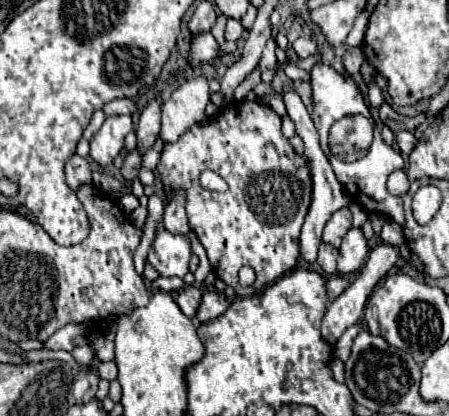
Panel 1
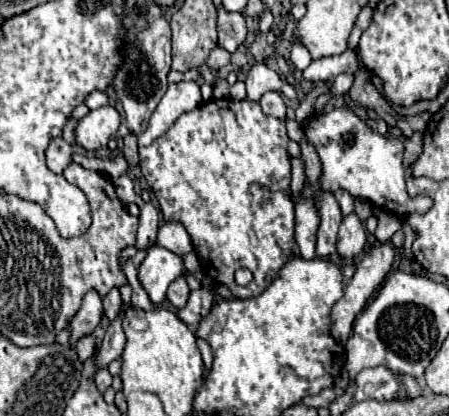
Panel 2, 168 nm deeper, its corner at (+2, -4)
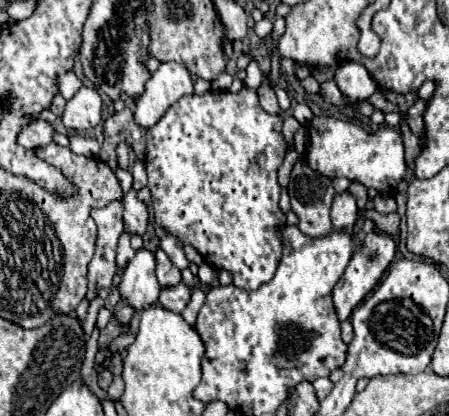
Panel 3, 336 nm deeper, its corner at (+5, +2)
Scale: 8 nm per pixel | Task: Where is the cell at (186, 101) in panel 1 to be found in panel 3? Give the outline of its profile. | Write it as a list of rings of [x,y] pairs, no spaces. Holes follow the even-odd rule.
[[[162,63],[158,71],[152,73],[144,95],[136,101],[134,119],[140,127],[150,129],[156,125],[164,113],[184,95],[194,93],[194,83],[188,69],[180,63]]]

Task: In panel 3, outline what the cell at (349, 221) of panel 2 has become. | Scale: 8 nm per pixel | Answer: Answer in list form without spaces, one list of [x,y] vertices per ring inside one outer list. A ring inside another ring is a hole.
[[[340,193],[332,203],[332,225],[336,231],[352,231],[358,219],[356,199],[350,193]]]

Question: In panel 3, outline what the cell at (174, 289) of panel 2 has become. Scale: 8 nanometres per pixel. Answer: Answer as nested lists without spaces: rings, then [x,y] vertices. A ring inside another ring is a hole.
[[[156,251],[156,275],[162,287],[174,287],[182,281],[180,269],[172,265],[172,261],[168,259],[168,255],[164,251]]]

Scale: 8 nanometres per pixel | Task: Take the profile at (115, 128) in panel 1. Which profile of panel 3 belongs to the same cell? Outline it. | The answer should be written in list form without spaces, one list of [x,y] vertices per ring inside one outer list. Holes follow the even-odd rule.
[[[82,87],[66,105],[62,123],[74,131],[88,131],[102,121],[102,99],[96,89]]]

